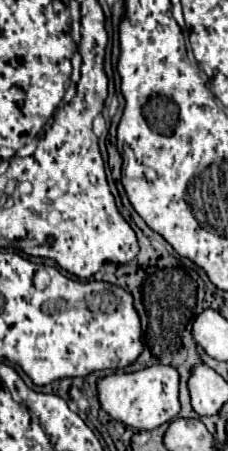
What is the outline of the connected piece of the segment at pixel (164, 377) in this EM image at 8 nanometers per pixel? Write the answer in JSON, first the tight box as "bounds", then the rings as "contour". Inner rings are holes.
{"bounds":[97,365,181,429],"contour":[[[151,365],[143,371],[115,373],[97,383],[101,407],[117,421],[135,429],[155,429],[169,423],[181,411],[179,373],[171,365]]]}

